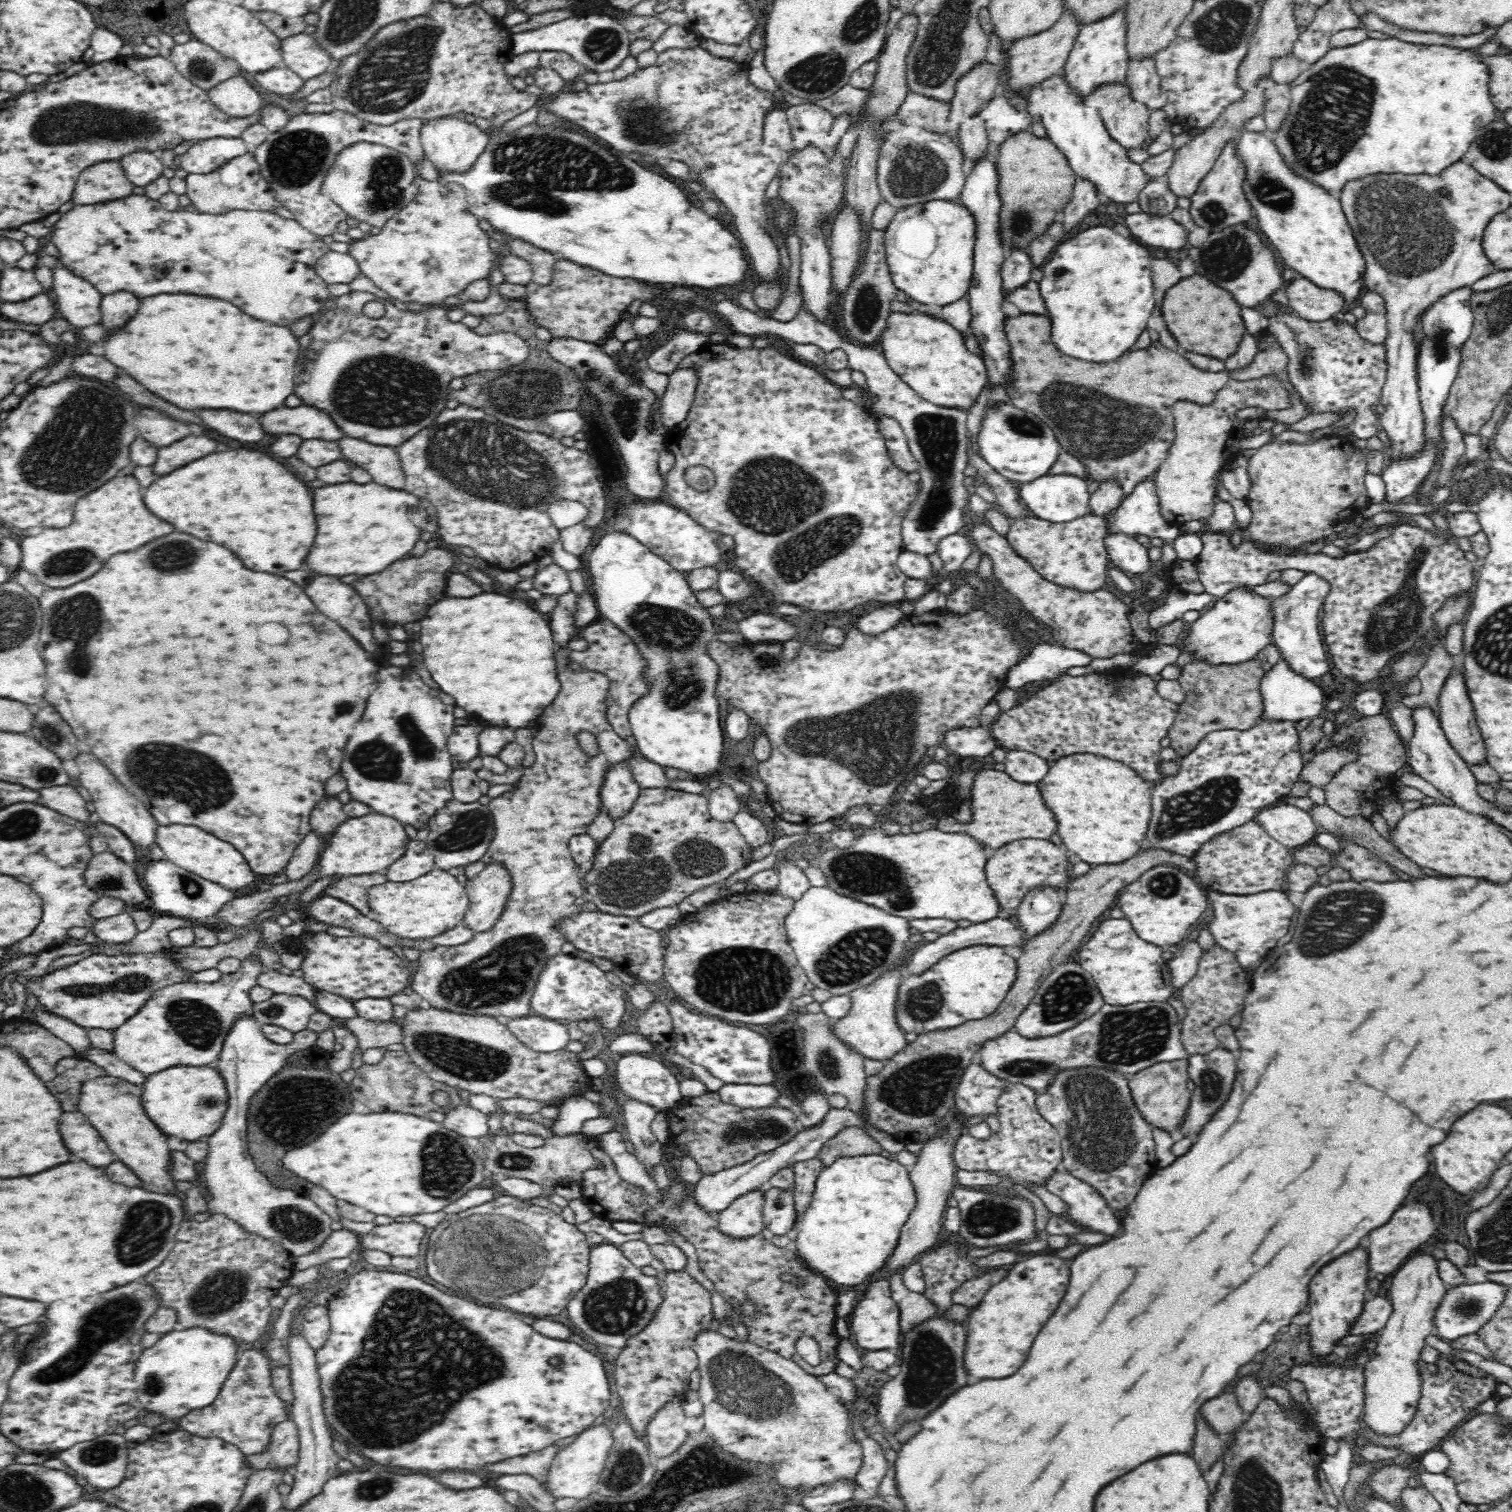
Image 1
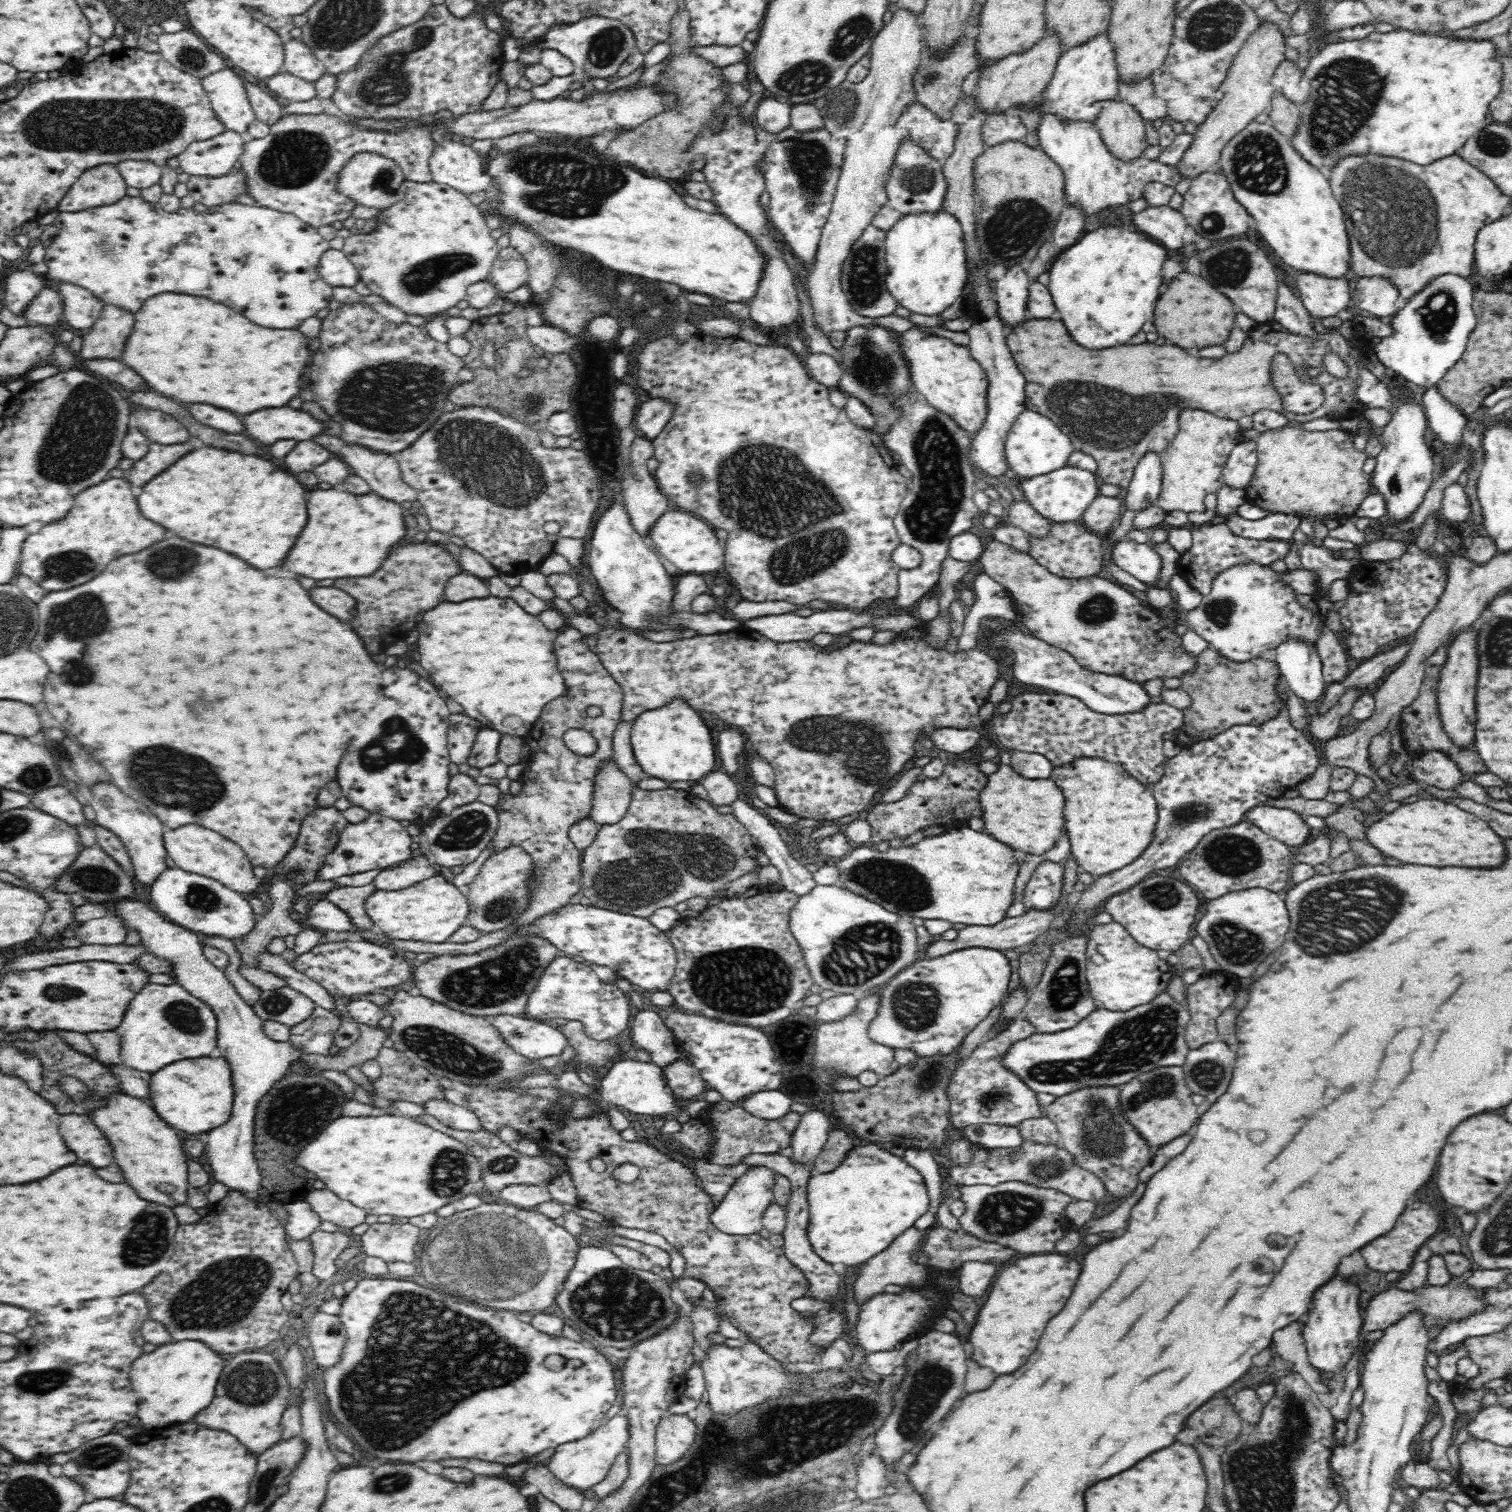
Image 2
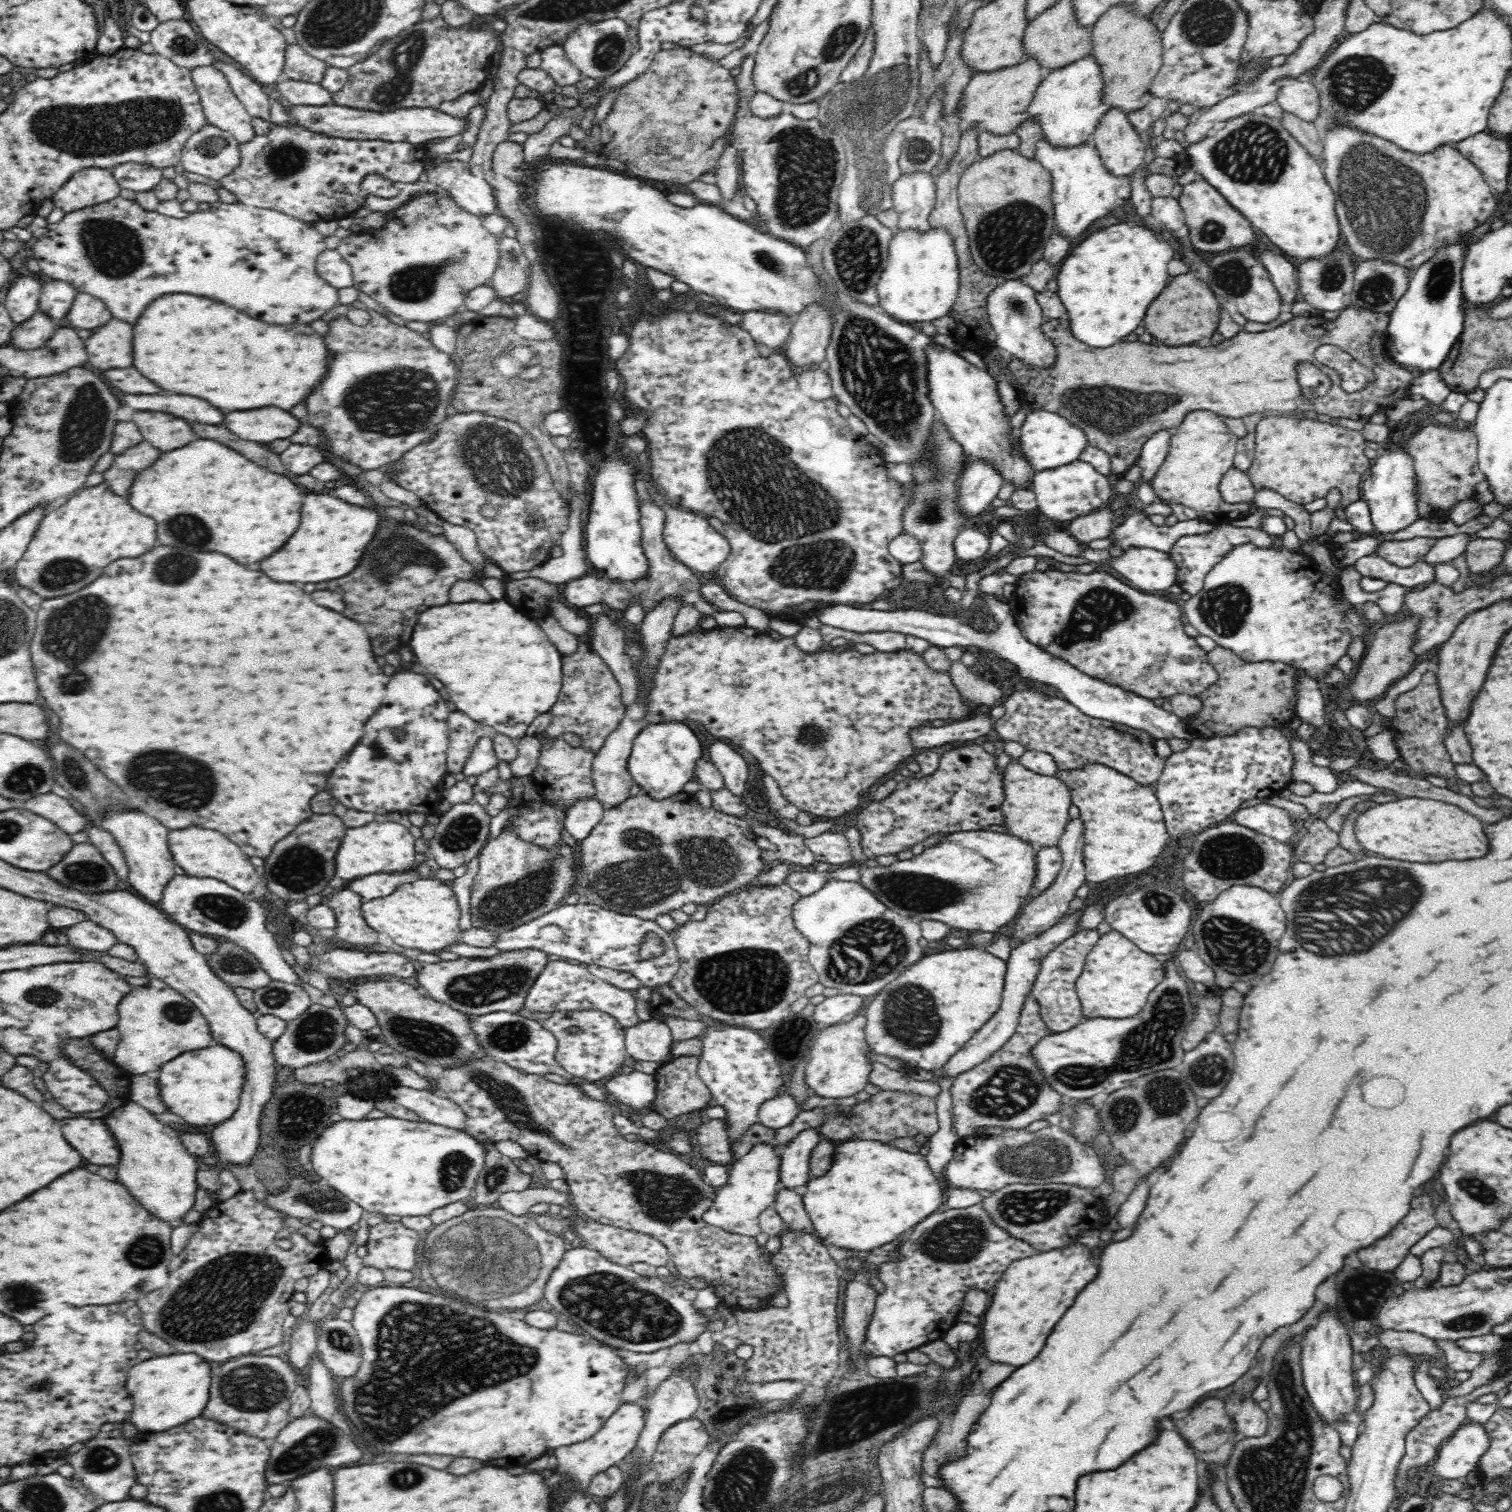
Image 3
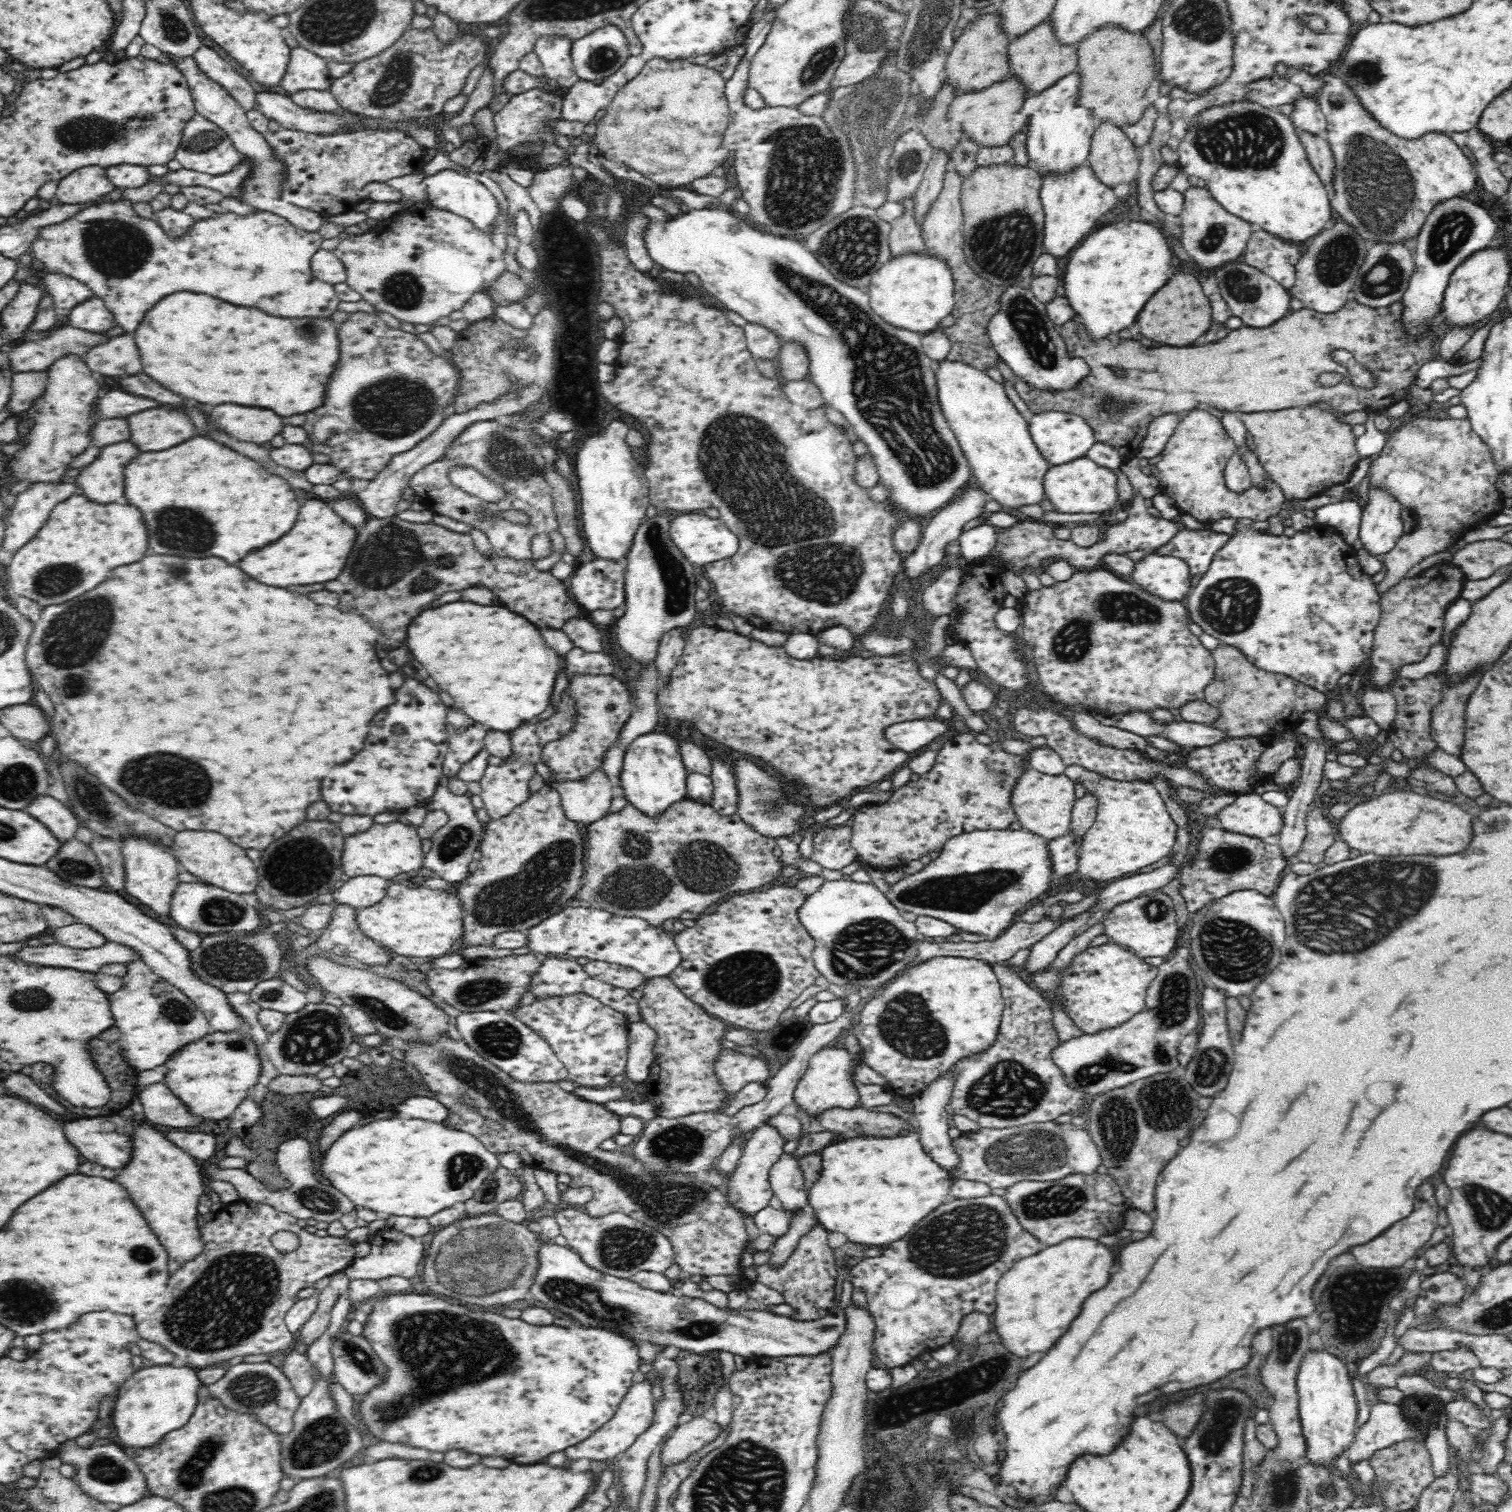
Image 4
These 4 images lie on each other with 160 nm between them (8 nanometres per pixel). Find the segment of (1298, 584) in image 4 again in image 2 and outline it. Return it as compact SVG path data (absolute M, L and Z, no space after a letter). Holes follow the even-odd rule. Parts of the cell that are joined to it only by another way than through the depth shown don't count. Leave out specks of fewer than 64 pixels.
M1251 560L1246 564L1229 567L1213 580L1212 591L1203 596L1198 608L1188 612L1188 616L1186 616L1188 626L1208 642L1209 648L1218 651L1222 657L1234 662L1246 662L1258 658L1260 652L1264 652L1266 648L1268 650L1276 648L1286 640L1302 640L1314 644L1318 638L1322 616L1306 612L1296 602L1296 594L1288 586L1278 582L1280 576L1282 573L1272 572L1270 568L1262 568L1258 563L1251 563Z

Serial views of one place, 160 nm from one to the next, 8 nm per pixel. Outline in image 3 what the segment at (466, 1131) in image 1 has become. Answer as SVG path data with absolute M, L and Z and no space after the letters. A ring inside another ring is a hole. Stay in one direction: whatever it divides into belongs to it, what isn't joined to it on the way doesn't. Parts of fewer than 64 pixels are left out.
M402 1085L397 1087L390 1088L389 1094L398 1107L403 1106L432 1124L460 1130L463 1127L465 1116L452 1100L426 1090L414 1090Z

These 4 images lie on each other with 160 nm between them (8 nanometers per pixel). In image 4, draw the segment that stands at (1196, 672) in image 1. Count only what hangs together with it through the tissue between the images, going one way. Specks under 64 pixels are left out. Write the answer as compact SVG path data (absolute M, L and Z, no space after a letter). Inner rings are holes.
M1219 645L1211 653L1215 660L1213 670L1215 679L1206 686L1203 700L1220 710L1220 718L1210 725L1228 732L1231 737L1269 737L1274 733L1290 732L1299 726L1304 714L1308 711L1320 712L1327 704L1326 694L1292 681L1289 676L1284 674L1272 674L1258 668L1236 647Z

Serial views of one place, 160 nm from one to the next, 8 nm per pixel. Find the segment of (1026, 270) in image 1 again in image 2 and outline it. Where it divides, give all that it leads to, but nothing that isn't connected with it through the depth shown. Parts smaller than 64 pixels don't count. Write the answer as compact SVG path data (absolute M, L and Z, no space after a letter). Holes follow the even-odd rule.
M1020 265L1010 266L1001 279L993 285L997 302L997 314L1006 324L1006 329L1018 326L1026 320L1028 292L1031 278Z

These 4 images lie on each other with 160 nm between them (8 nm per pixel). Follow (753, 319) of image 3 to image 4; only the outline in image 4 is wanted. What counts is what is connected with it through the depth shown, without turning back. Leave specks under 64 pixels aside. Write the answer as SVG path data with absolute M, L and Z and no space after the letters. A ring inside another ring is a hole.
M746 324L743 331L748 351L756 360L776 359L782 342L773 332L752 324Z

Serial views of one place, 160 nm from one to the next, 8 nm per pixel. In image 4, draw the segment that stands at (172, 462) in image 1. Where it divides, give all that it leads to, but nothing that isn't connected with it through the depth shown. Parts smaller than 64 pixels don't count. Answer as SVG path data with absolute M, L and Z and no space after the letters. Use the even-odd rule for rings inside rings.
M115 442L111 445L101 447L100 454L96 456L94 462L90 462L88 466L73 471L71 479L78 488L78 494L94 502L94 504L112 504L118 498L124 496L122 488L124 488L124 466L132 456L136 456L138 450L130 444L130 442Z

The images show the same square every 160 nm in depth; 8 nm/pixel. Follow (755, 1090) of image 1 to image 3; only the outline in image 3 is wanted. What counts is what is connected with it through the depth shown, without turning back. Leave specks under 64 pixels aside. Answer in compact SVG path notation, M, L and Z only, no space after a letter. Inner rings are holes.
M792 1096L775 1097L760 1106L758 1123L766 1128L778 1130L790 1126L799 1111L799 1106Z

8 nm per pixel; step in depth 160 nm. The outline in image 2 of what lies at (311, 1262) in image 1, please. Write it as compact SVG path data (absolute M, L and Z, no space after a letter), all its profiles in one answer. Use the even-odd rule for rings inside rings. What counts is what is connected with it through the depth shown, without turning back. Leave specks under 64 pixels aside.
M314 1231L310 1236L310 1248L314 1253L313 1273L320 1281L337 1279L335 1260L340 1253L355 1243L355 1239L349 1231L336 1232Z

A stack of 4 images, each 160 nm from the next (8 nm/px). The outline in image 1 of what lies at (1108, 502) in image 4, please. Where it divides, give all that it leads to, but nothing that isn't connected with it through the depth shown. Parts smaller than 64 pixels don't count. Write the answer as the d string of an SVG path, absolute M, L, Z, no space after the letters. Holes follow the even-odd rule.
M1057 474L1044 475L1018 487L1019 502L1028 507L1030 512L1042 520L1063 523L1091 513L1089 507L1090 492L1088 492L1088 478L1077 475Z

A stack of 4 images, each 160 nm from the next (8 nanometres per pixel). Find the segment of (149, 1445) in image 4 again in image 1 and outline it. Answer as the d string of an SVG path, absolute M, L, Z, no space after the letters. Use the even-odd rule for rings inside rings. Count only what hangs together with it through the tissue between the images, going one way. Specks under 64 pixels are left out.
M192 1328L166 1332L150 1348L144 1349L135 1364L133 1379L138 1390L138 1402L160 1412L168 1420L178 1420L191 1410L210 1406L241 1351L233 1337L212 1333L208 1329Z

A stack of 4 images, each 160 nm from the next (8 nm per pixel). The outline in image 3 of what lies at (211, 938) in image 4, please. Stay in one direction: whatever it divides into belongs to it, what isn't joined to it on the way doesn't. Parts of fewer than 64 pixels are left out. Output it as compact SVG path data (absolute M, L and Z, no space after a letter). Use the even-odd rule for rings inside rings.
M216 939L216 952L205 956L212 972L230 988L258 990L271 981L262 963L254 953L236 941Z

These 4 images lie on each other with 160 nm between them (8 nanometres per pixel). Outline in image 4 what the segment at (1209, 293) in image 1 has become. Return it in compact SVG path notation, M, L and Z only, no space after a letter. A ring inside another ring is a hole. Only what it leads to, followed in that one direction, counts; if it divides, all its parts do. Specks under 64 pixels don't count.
M1188 274L1174 276L1156 296L1148 300L1136 318L1136 324L1146 338L1170 346L1190 346L1210 328L1210 322L1210 302L1204 296L1198 280Z

